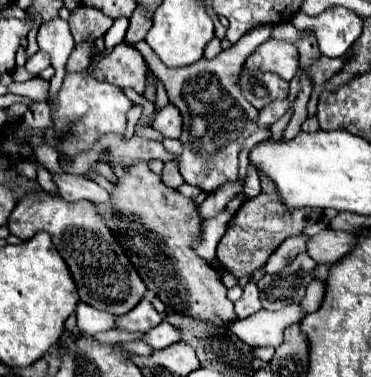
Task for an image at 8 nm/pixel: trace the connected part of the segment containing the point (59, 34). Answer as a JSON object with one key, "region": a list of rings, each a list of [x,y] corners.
{"region":[[[52,18],[48,22],[44,22],[38,30],[38,46],[50,54],[52,58],[52,66],[56,70],[54,78],[52,78],[52,84],[50,84],[48,102],[53,104],[57,92],[62,86],[62,80],[64,80],[64,66],[66,66],[66,60],[74,48],[74,40],[72,40],[72,34],[68,30],[68,22],[62,20],[62,18]]]}

